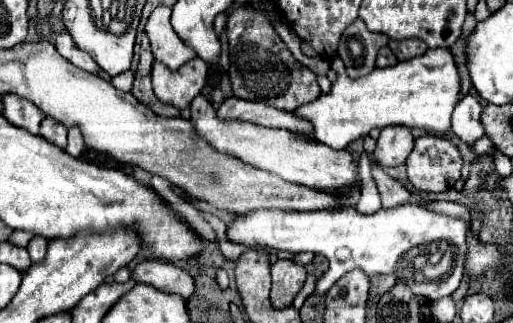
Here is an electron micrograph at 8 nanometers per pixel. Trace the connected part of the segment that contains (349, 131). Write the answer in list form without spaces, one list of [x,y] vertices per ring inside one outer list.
[[[427,50],[423,56],[415,56],[395,66],[375,68],[363,78],[349,78],[343,60],[337,54],[333,60],[329,58],[329,64],[337,72],[331,90],[293,112],[297,118],[309,120],[313,130],[295,134],[341,150],[357,138],[367,136],[369,130],[391,124],[421,128],[431,134],[445,134],[451,128],[451,112],[459,94],[459,68],[449,50]]]

